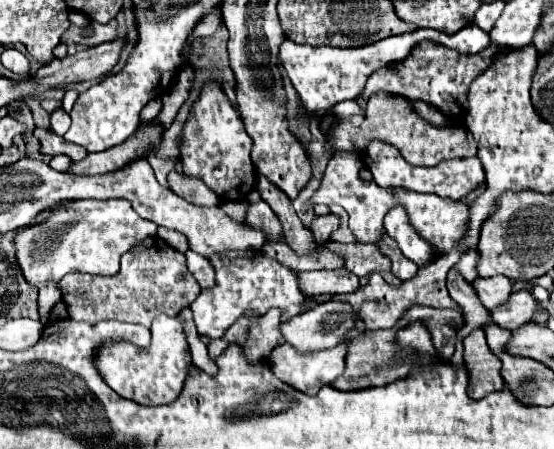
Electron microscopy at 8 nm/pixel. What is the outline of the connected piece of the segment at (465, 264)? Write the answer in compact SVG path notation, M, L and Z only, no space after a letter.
M471 250L471 252L467 252L467 254L459 260L459 264L455 264L455 268L463 274L463 278L465 278L467 282L473 282L473 280L477 278L475 262L477 262L477 250Z

